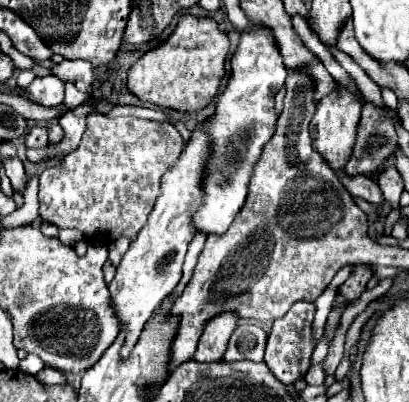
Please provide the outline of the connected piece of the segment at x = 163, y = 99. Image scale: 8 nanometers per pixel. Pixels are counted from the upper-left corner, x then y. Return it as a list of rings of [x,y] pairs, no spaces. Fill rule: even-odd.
[[[180,16],[172,36],[154,50],[148,50],[128,72],[128,90],[142,102],[178,112],[198,112],[212,102],[226,78],[230,40],[212,18]]]

